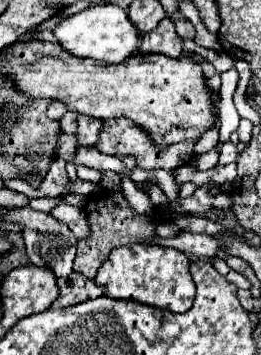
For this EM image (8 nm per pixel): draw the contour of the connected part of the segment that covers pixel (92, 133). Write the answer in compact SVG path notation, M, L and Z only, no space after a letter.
M80 115L78 117L78 131L76 131L78 143L82 143L82 145L96 145L100 127L102 127L102 121L90 119L86 115Z

